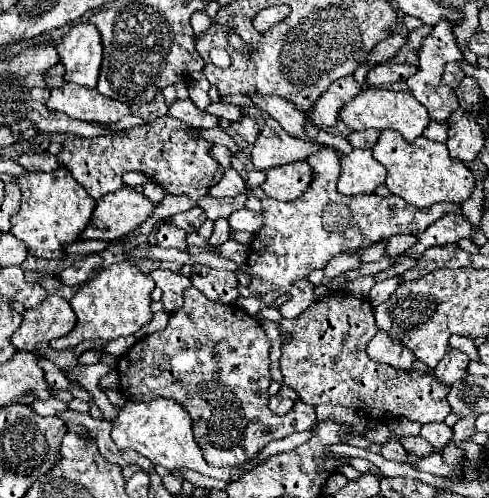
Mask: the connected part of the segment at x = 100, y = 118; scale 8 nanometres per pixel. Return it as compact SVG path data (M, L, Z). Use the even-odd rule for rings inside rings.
M66 82L60 88L52 88L46 104L52 110L64 112L74 120L100 122L100 124L114 124L122 116L130 114L128 104L106 98L96 88L84 88L72 82Z

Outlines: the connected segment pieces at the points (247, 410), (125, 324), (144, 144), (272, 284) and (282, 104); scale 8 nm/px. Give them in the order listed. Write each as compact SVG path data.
M194 286L186 288L184 304L180 310L170 314L164 330L152 332L150 336L136 340L136 344L118 358L120 392L132 402L150 402L154 398L178 400L194 422L194 436L202 448L204 460L216 468L236 468L246 460L254 458L268 442L286 438L294 432L308 430L316 422L314 406L297 401L289 413L276 416L268 408L268 386L270 376L270 340L262 330L260 322L244 312L236 304L214 304L206 300Z
M130 260L102 268L94 278L82 284L80 290L70 298L70 306L78 318L76 326L68 332L68 336L52 340L50 348L66 350L78 346L84 340L96 340L96 338L114 340L120 336L136 334L146 322L152 320L152 310L150 310L152 288L154 280L142 274L140 268L134 266L134 262Z
M170 116L158 118L154 122L124 130L116 136L96 136L96 138L68 138L62 142L56 160L66 166L74 180L80 182L86 192L98 200L100 196L120 188L120 178L126 170L138 170L162 186L168 194L186 194L192 200L202 198L212 188L218 162L212 158L212 142L204 138L192 138L186 124Z
M322 148L322 150L314 152L306 162L310 162L310 168L314 172L314 180L312 180L310 188L298 200L290 200L290 202L278 202L274 198L262 200L264 226L254 236L254 240L250 244L250 254L248 254L248 266L254 274L252 284L248 286L252 292L258 292L258 294L268 294L268 292L286 294L288 292L288 294L292 294L292 298L280 306L280 314L284 318L296 318L302 310L306 310L316 300L314 286L310 282L306 282L306 276L316 268L324 268L326 262L330 262L340 252L370 246L378 240L390 238L392 234L422 232L440 216L444 216L448 212L460 212L458 204L434 204L430 208L416 208L394 194L390 194L386 198L376 196L376 194L368 194L368 196L364 194L364 196L352 196L352 198L342 196L336 190L336 180L340 174L340 158L332 148Z
M248 96L258 108L262 108L264 112L268 112L288 134L308 140L308 136L304 134L304 122L306 116L288 100L280 98L280 96Z

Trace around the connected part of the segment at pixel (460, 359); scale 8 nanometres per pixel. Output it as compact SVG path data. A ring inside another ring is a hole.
M448 348L446 356L438 362L438 366L434 368L434 376L442 382L442 384L452 384L456 380L462 380L462 376L466 376L466 366L468 366L468 356L464 352L458 352L454 348Z

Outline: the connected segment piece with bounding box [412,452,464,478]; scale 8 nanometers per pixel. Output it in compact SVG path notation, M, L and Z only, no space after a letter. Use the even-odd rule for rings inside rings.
M434 452L432 456L426 456L416 464L412 465L416 470L434 474L434 476L458 476L464 478L462 468L454 468L442 460L442 454Z

